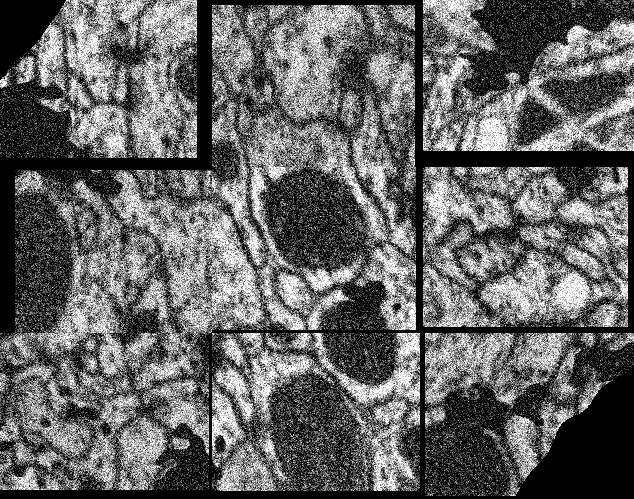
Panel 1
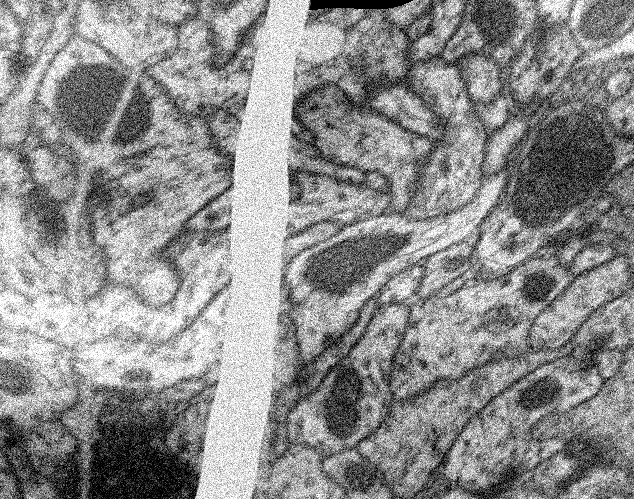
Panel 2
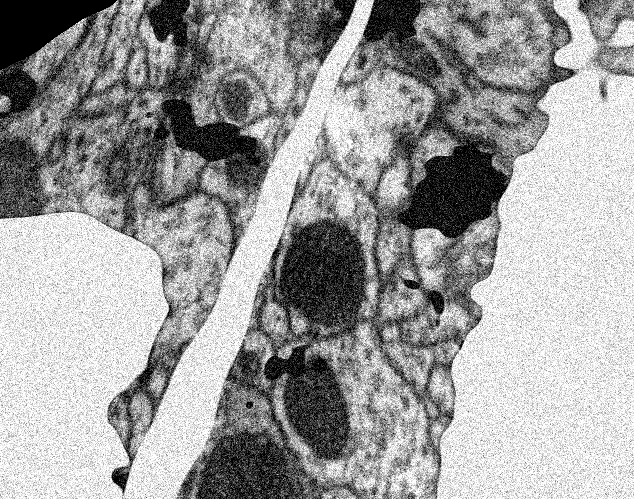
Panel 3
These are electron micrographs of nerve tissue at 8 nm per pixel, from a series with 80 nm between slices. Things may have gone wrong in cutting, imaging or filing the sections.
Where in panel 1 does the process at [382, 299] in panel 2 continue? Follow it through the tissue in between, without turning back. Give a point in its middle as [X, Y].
[293, 296]

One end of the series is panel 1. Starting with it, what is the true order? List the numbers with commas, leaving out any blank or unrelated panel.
1, 3, 2

